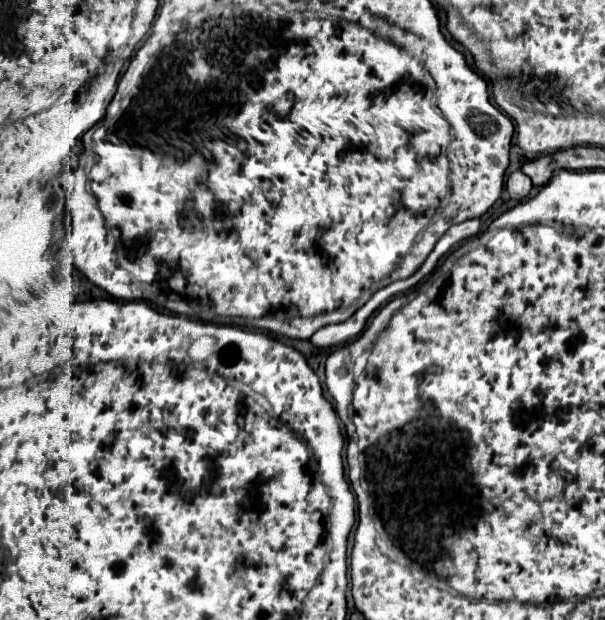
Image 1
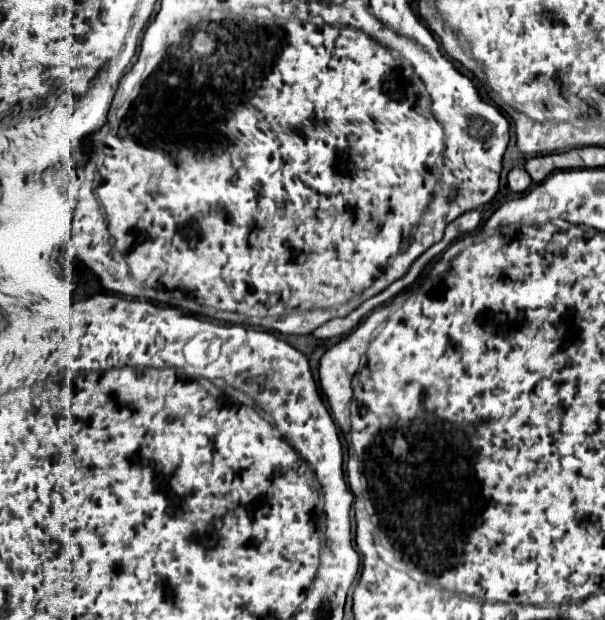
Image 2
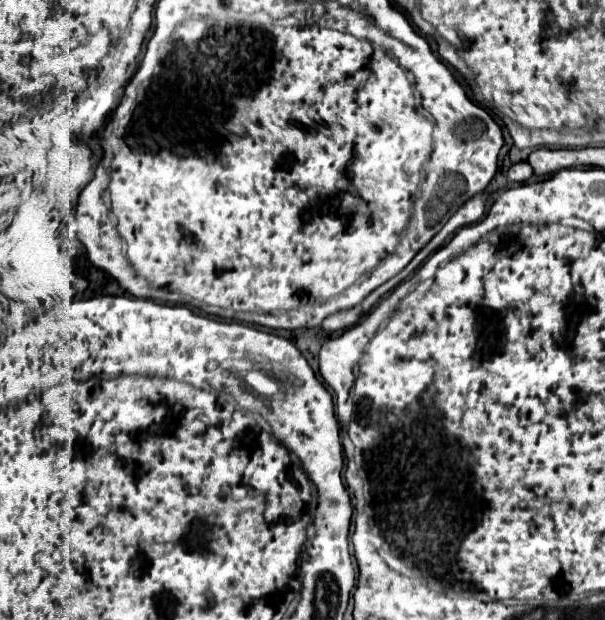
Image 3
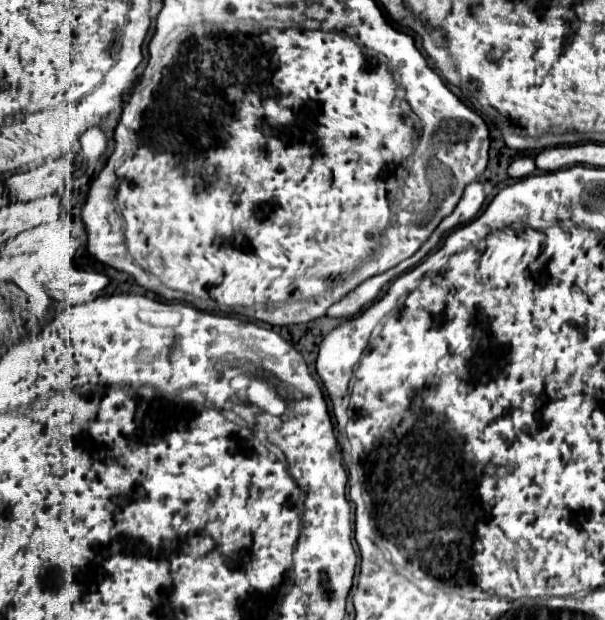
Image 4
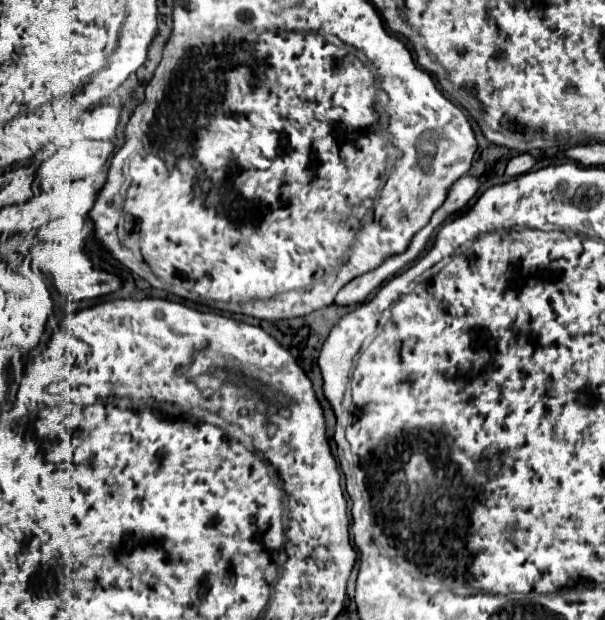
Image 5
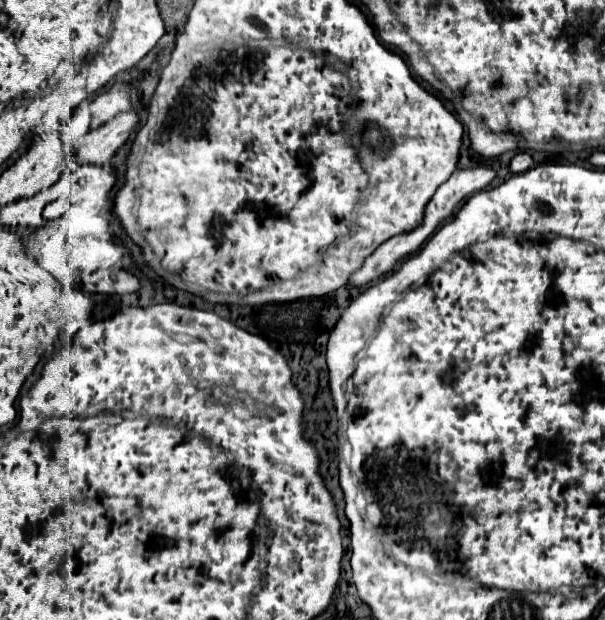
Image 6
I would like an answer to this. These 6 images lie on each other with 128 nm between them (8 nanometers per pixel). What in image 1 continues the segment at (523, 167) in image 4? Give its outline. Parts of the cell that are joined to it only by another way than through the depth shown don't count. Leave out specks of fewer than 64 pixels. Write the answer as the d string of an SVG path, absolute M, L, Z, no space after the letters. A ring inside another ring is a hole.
M516 170L516 172L512 172L512 174L508 176L506 188L508 188L510 198L522 200L522 198L526 198L526 196L530 194L530 190L532 190L532 180L530 180L524 172Z

